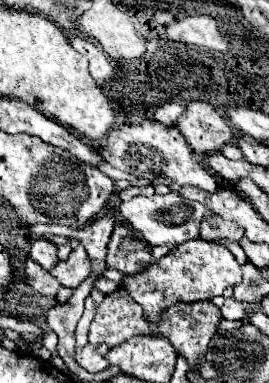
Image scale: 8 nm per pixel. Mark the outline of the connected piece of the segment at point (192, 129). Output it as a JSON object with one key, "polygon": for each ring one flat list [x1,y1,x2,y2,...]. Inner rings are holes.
{"polygon":[[189,102,187,110,177,120,177,128,197,154,217,152,237,138,237,132,207,102]]}

